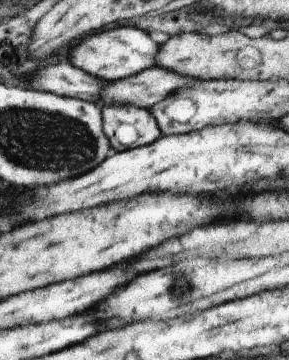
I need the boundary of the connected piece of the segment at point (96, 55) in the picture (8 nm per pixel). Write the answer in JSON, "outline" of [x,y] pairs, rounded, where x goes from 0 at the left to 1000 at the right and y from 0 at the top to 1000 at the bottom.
{"outline":[[[391,69],[343,92],[284,106],[277,119],[246,136],[239,169],[315,211],[391,228],[540,183],[536,158],[547,133],[550,125],[502,86],[450,72]]]}

